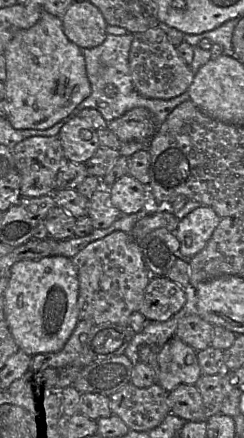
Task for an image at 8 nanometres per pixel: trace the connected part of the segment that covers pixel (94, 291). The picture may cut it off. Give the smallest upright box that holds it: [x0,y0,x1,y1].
[71,231,153,326]

